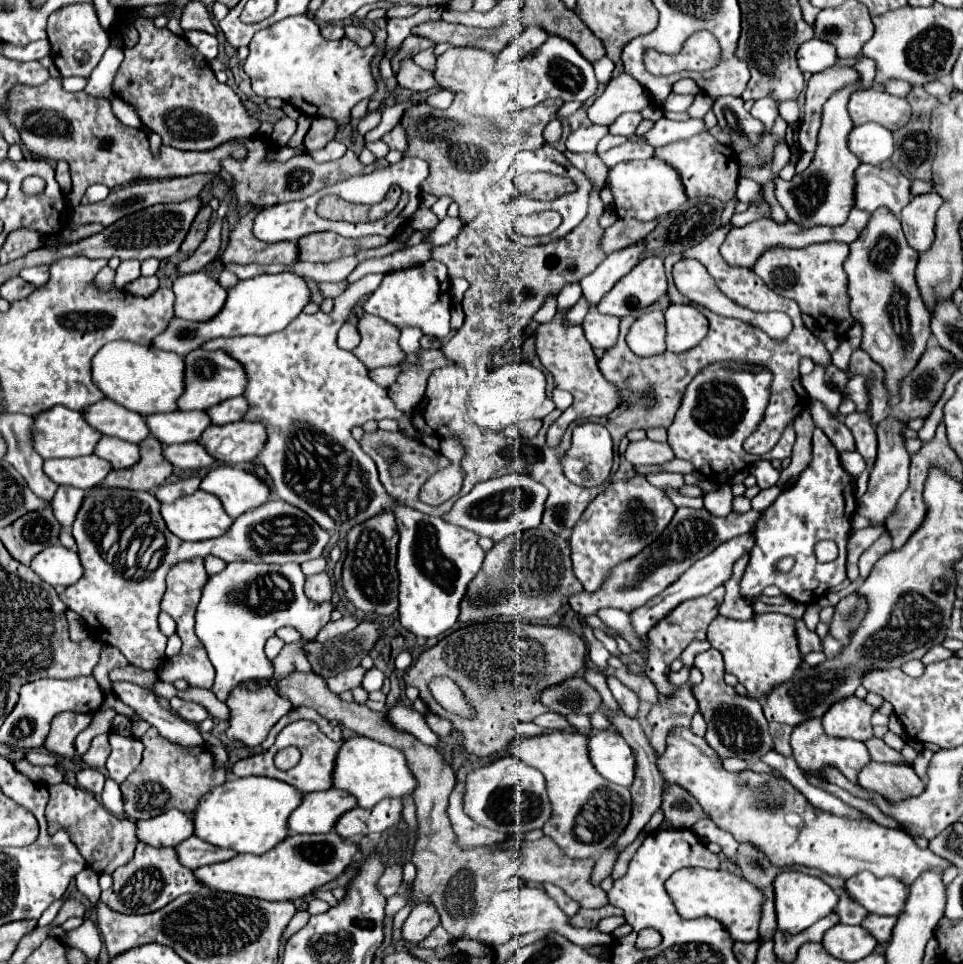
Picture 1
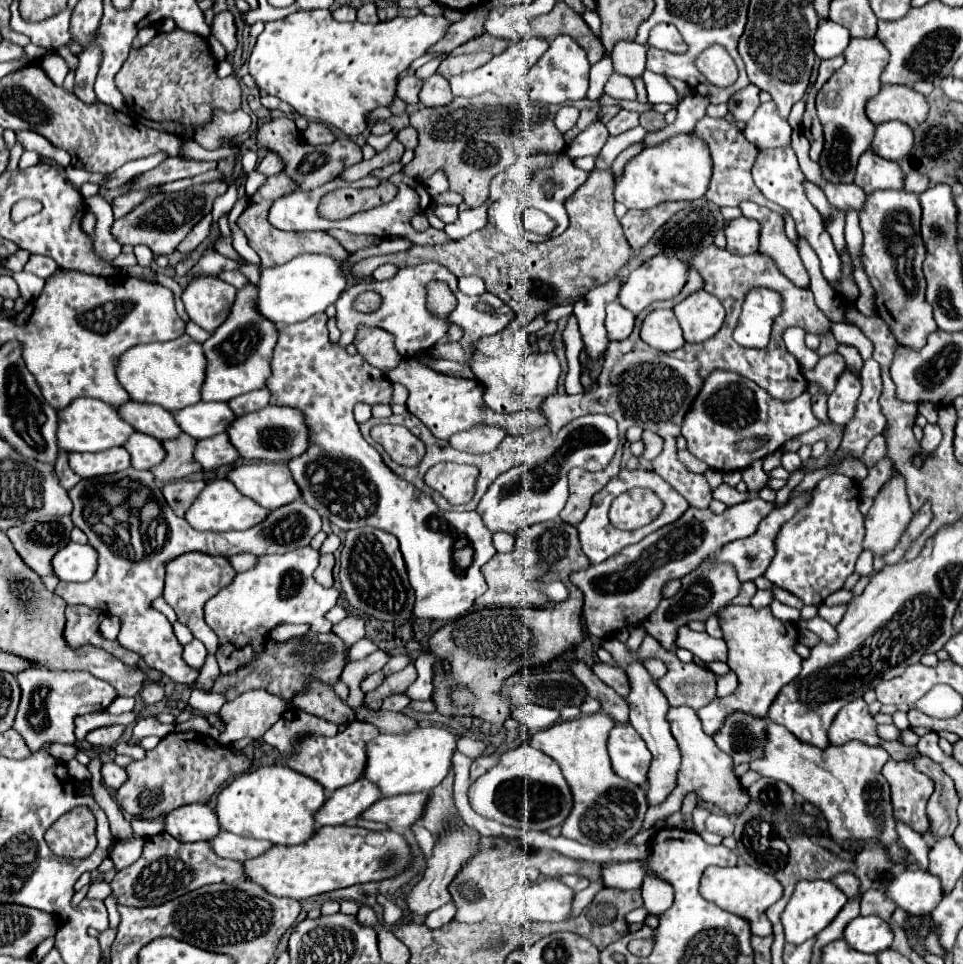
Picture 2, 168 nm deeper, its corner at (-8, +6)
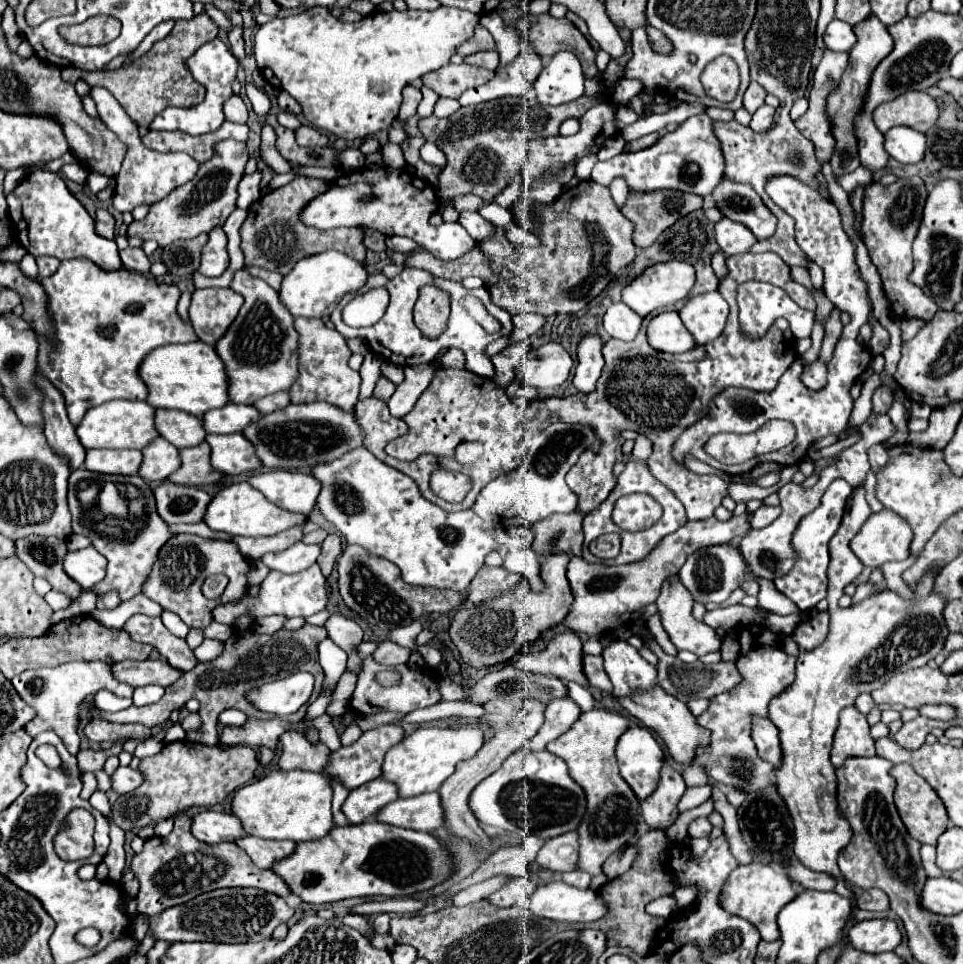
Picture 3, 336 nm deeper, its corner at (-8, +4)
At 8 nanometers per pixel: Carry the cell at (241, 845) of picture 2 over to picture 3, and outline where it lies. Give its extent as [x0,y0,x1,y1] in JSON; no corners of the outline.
[236,836,296,870]

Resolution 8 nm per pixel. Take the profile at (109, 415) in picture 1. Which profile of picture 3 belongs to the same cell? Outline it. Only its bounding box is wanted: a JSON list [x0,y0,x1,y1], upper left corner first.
[156,410,208,450]

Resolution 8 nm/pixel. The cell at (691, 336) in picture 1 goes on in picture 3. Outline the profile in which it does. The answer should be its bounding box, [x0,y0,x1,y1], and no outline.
[680,292,728,344]

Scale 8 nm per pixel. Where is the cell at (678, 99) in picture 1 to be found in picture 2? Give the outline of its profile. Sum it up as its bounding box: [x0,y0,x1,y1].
[642,72,682,106]

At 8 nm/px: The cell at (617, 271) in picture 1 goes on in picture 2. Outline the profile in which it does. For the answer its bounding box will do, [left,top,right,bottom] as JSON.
[574,276,620,360]

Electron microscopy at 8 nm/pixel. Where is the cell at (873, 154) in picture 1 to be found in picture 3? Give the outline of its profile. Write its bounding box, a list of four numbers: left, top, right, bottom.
[886,128,926,164]

